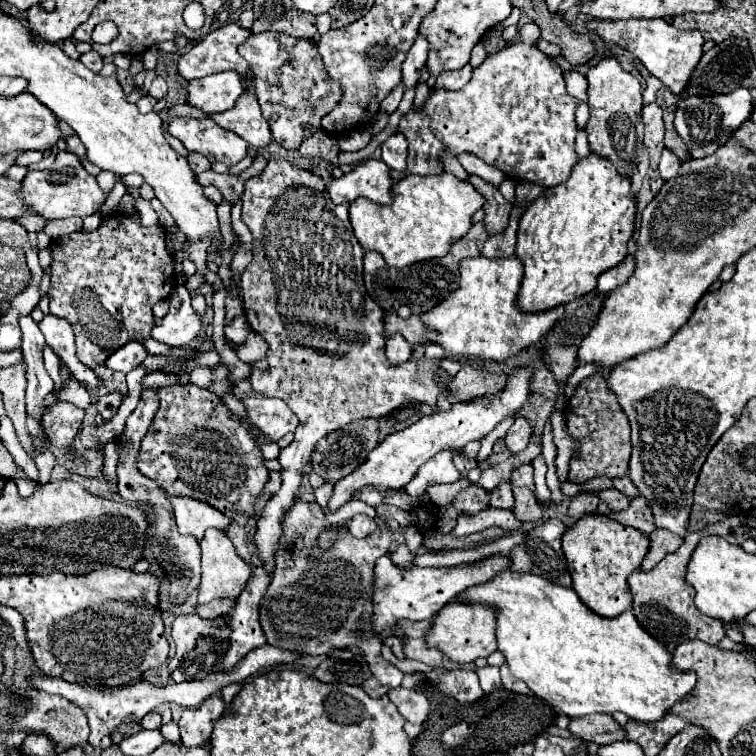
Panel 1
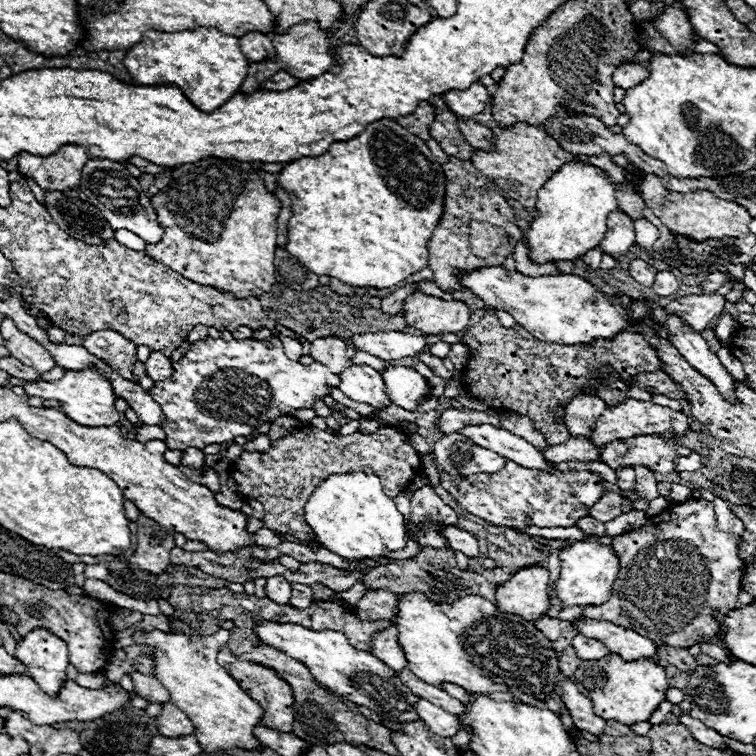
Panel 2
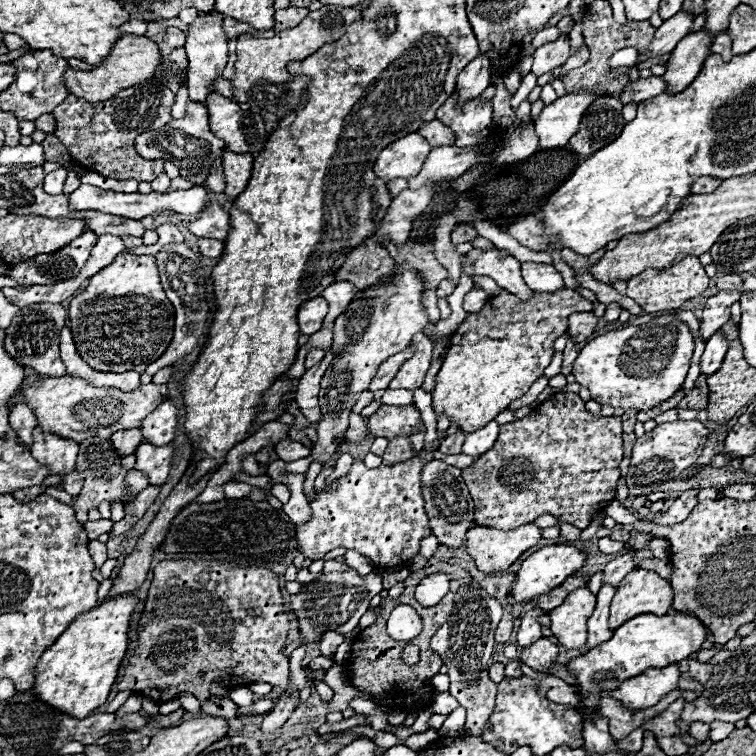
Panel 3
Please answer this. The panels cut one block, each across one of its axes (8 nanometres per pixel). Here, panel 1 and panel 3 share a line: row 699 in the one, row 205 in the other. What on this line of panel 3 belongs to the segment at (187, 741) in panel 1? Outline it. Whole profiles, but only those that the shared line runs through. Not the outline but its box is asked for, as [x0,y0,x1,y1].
[190,202,230,240]

